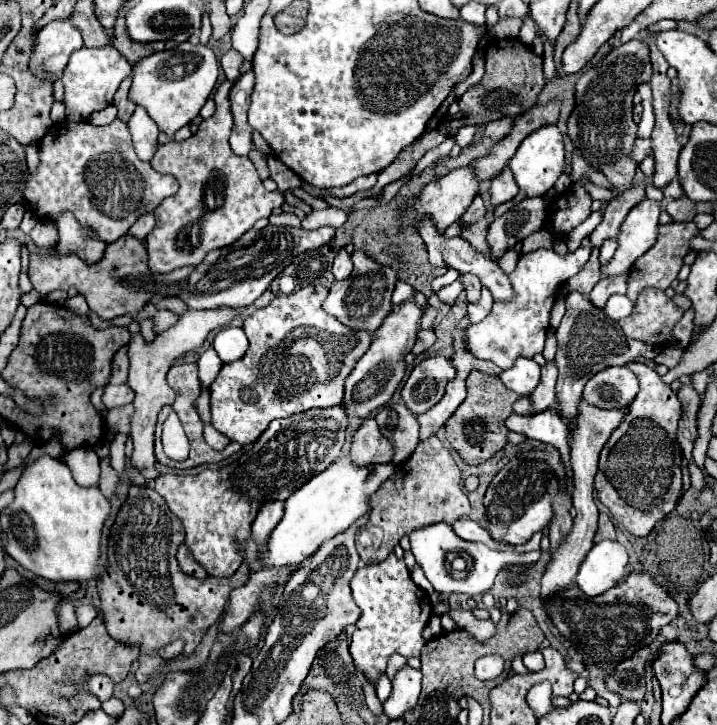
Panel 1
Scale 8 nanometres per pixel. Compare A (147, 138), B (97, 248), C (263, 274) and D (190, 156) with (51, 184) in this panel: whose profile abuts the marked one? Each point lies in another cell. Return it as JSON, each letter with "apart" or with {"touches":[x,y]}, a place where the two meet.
{"A":{"touches":[133,144]},"B":{"touches":[81,224]},"C":{"touches":[117,238]},"D":{"touches":[165,173]}}

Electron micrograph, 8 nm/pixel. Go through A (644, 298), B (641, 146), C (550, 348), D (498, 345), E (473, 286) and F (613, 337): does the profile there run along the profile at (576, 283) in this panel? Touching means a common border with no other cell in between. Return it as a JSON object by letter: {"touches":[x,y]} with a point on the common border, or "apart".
{"A":"apart","B":"apart","C":"apart","D":{"touches":[579,270]},"E":"apart","F":{"touches":[576,291]}}

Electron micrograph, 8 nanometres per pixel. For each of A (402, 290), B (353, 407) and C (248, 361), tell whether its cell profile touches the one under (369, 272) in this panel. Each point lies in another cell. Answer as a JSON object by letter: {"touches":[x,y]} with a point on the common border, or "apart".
{"A":{"touches":[392,295]},"B":{"touches":[383,319]},"C":{"touches":[339,318]}}

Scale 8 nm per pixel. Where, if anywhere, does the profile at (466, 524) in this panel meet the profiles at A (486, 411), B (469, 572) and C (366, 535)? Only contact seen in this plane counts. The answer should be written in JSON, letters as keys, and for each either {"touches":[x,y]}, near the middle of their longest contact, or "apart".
{"A":"apart","B":{"touches":[462,537]},"C":{"touches":[459,518]}}

